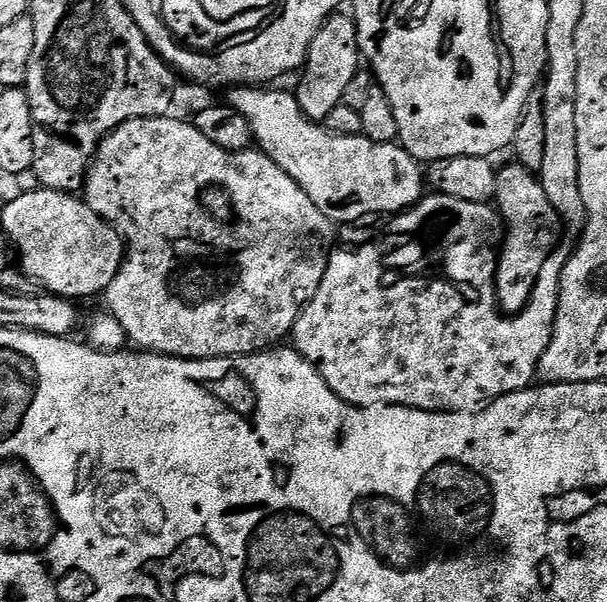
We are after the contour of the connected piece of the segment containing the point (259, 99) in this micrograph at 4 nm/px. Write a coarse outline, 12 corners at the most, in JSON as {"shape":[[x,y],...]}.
{"shape":[[290,90],[226,106],[332,224],[395,217],[425,194],[398,142],[330,135]]}

